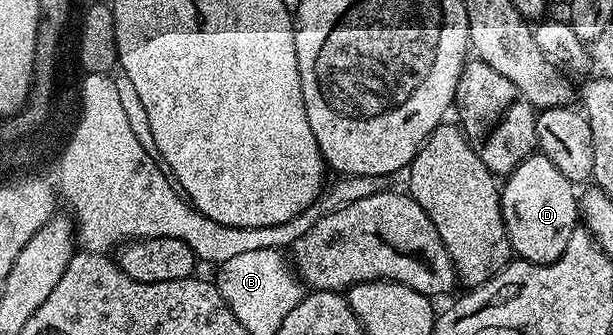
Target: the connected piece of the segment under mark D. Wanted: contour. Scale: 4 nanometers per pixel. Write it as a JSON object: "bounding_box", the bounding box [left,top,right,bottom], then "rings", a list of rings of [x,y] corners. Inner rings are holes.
{"bounding_box":[499,151,581,265],"rings":[[[538,151],[524,159],[512,173],[506,174],[499,195],[503,222],[511,248],[522,260],[548,265],[561,259],[569,244],[569,235],[573,235],[581,217],[575,189],[572,181],[565,179],[546,155]]]}

